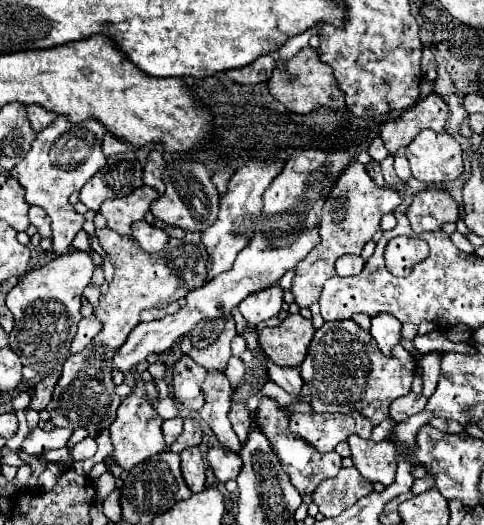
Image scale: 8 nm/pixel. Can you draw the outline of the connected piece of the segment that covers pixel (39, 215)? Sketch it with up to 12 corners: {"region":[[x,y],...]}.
{"region":[[30,207],[30,223],[50,237],[50,217],[42,207]]}

